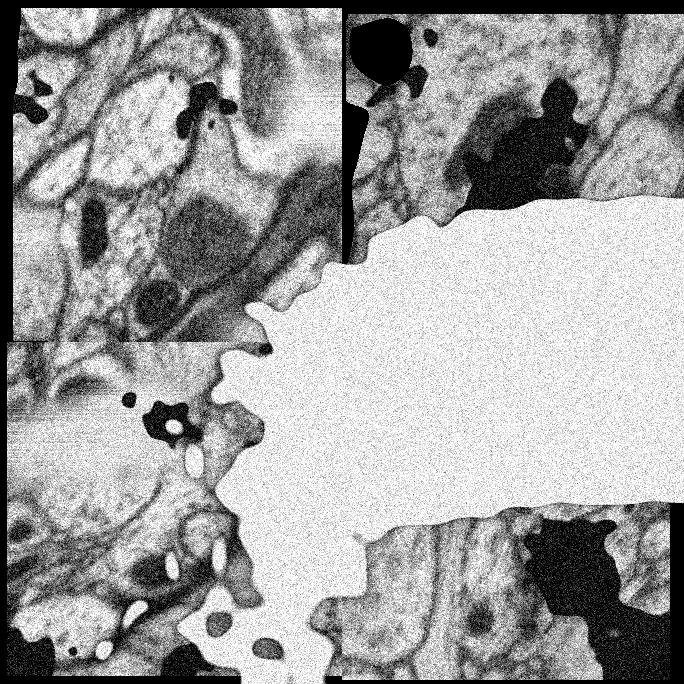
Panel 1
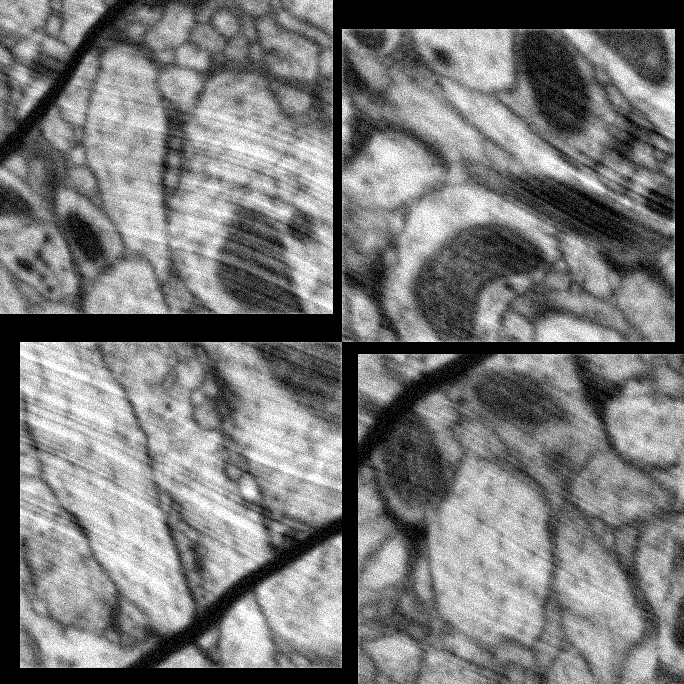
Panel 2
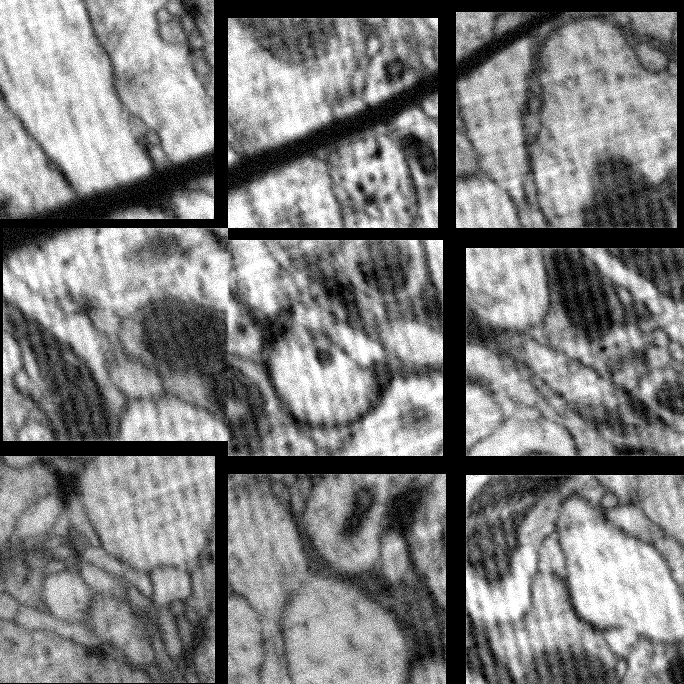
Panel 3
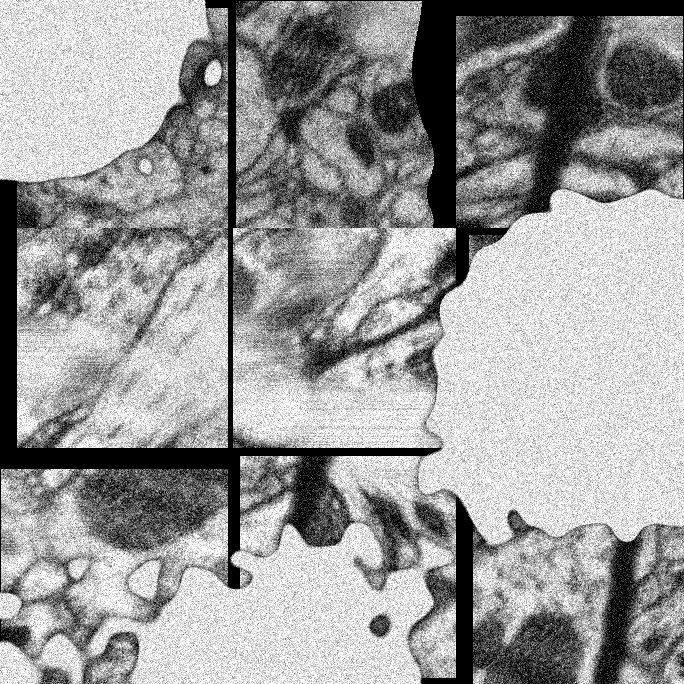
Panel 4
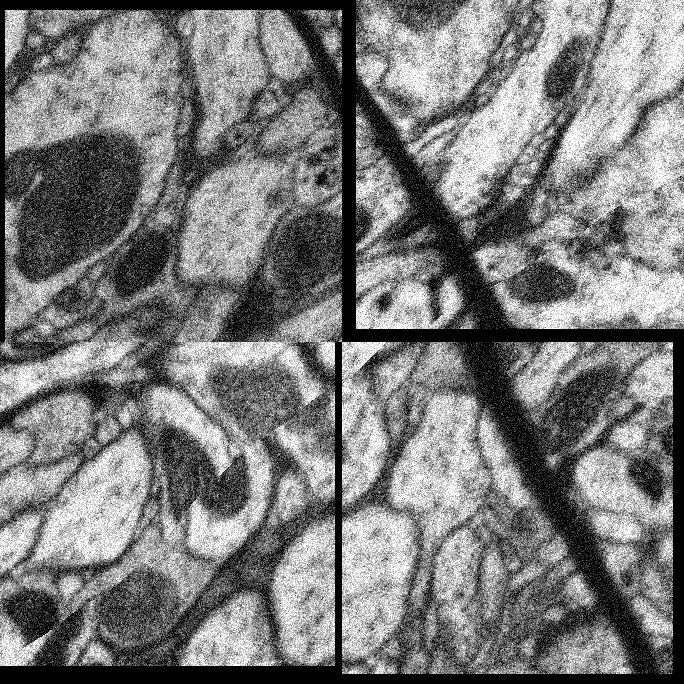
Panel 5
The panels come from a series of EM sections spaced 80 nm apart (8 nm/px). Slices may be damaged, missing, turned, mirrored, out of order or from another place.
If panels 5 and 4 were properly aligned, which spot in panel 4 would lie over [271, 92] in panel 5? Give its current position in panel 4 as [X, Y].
[655, 577]

